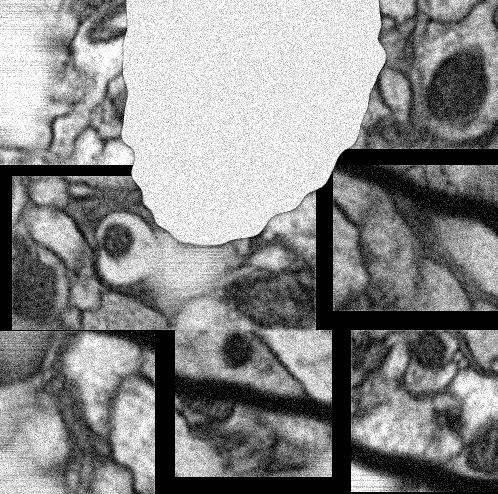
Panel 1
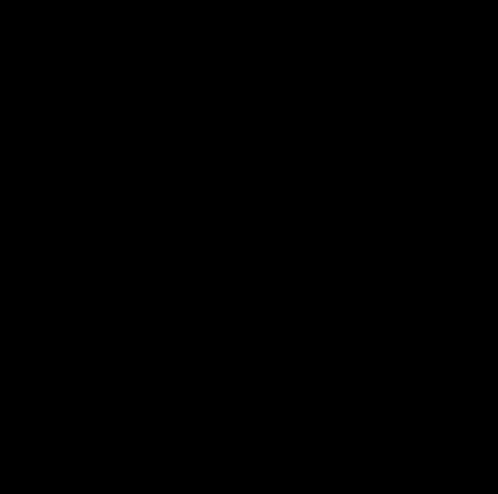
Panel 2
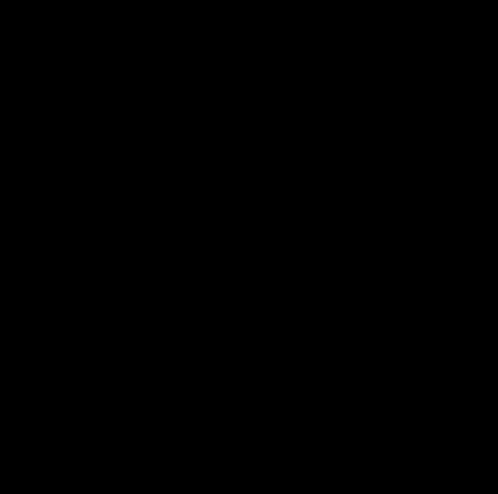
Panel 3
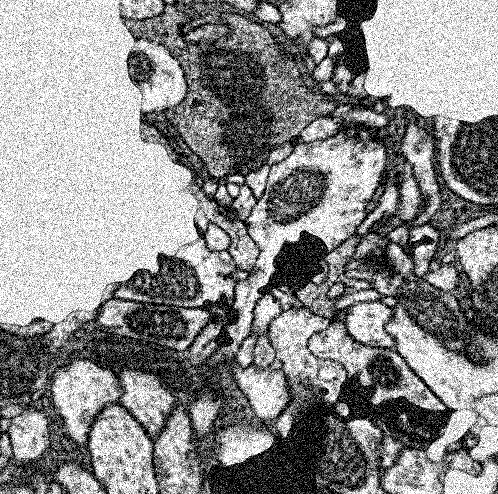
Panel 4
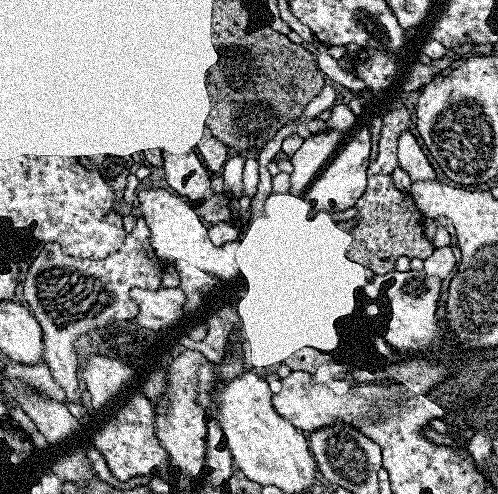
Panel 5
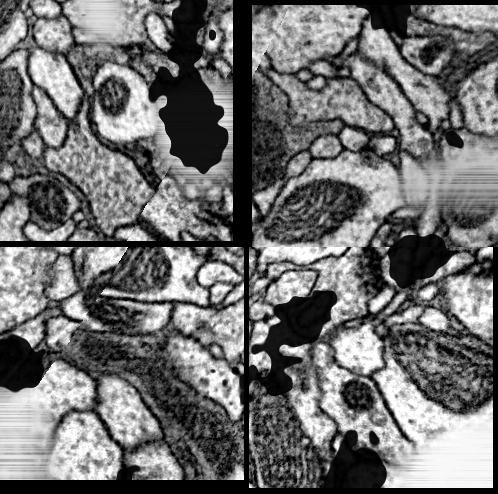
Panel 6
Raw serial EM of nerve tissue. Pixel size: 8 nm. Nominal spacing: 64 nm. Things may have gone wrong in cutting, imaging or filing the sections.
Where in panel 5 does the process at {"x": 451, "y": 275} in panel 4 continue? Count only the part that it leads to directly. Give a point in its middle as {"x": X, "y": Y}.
{"x": 440, "y": 264}

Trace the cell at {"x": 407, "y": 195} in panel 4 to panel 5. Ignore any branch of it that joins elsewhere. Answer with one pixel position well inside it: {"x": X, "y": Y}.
{"x": 401, "y": 180}

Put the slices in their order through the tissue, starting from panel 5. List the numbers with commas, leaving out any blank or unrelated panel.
5, 4, 1, 6

